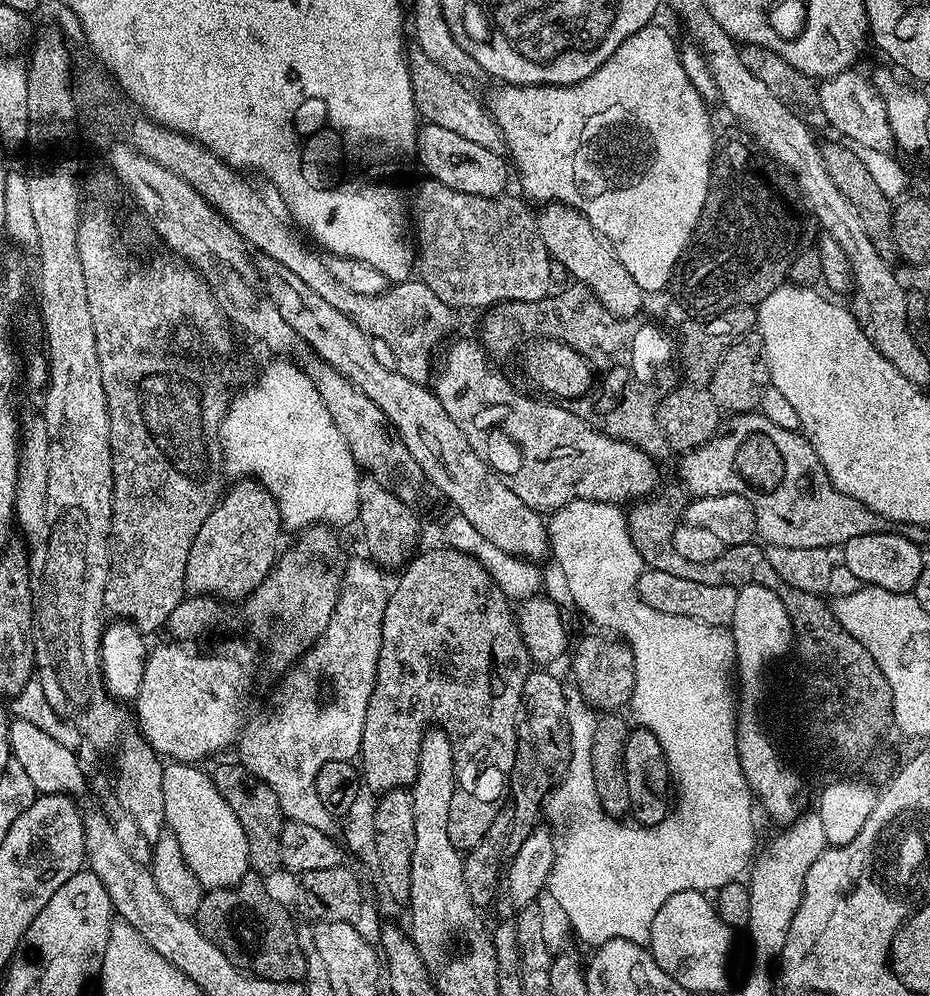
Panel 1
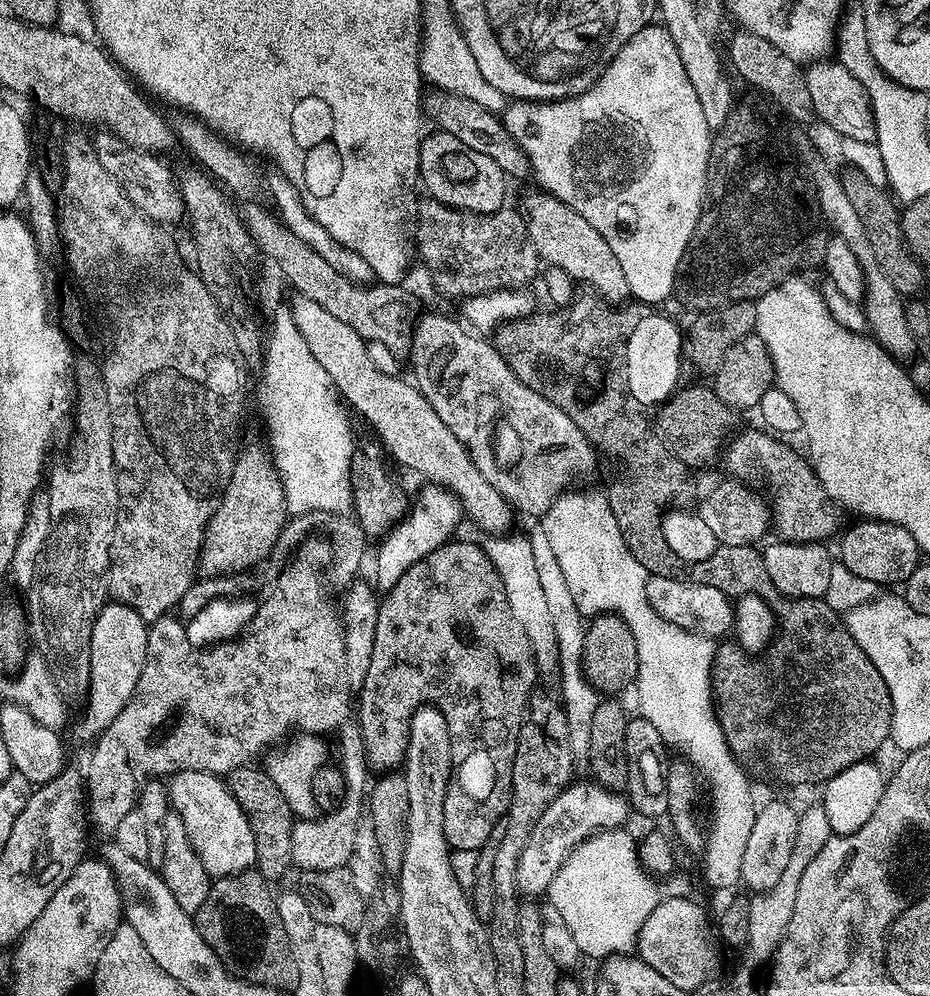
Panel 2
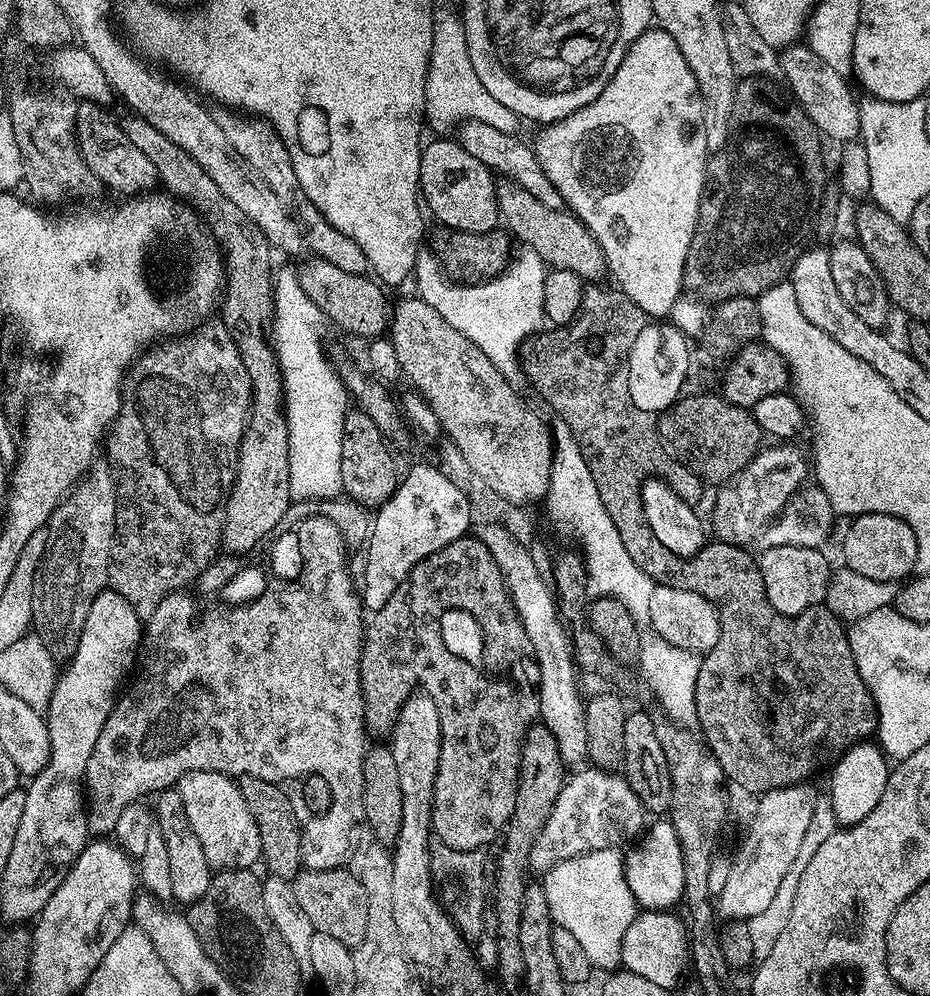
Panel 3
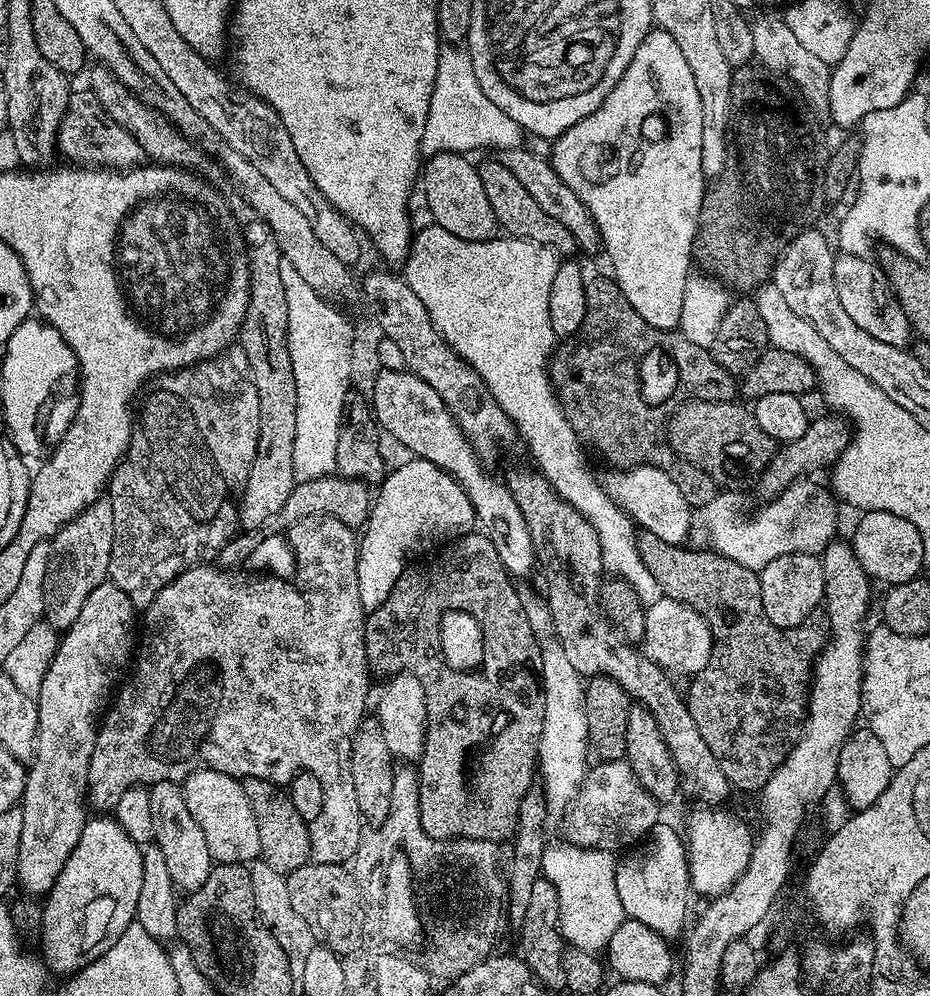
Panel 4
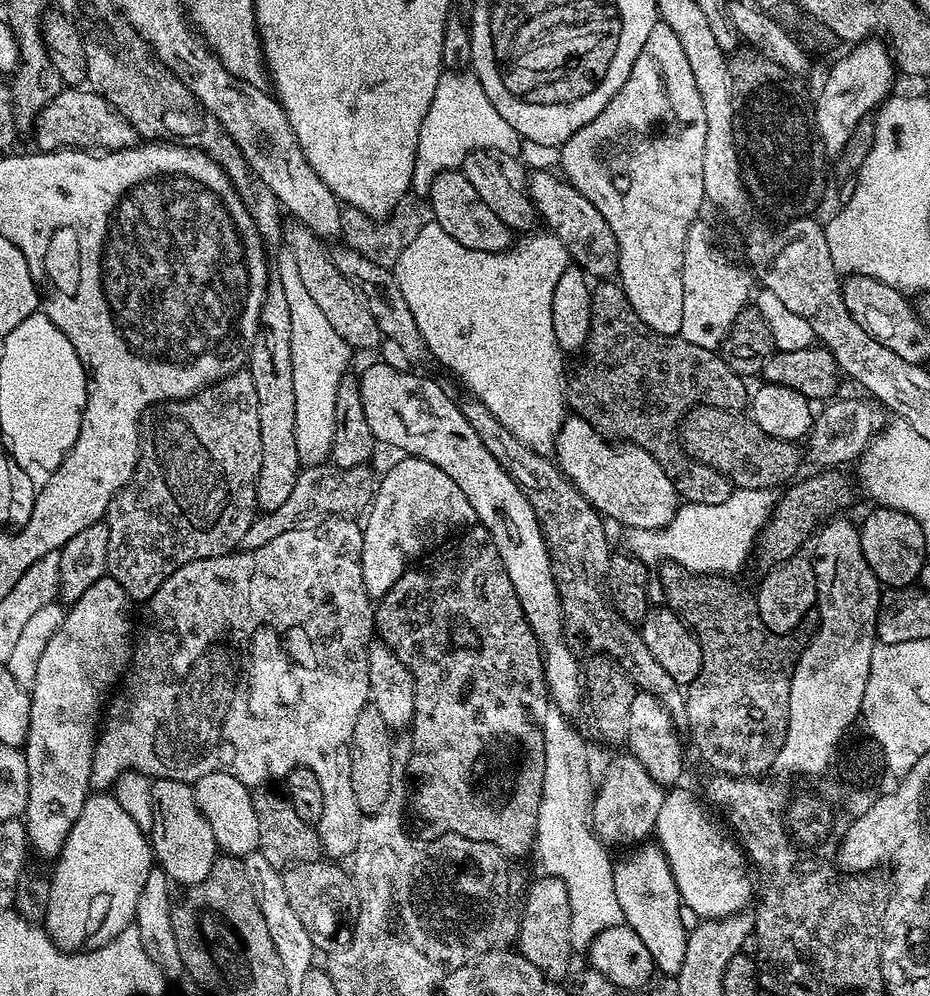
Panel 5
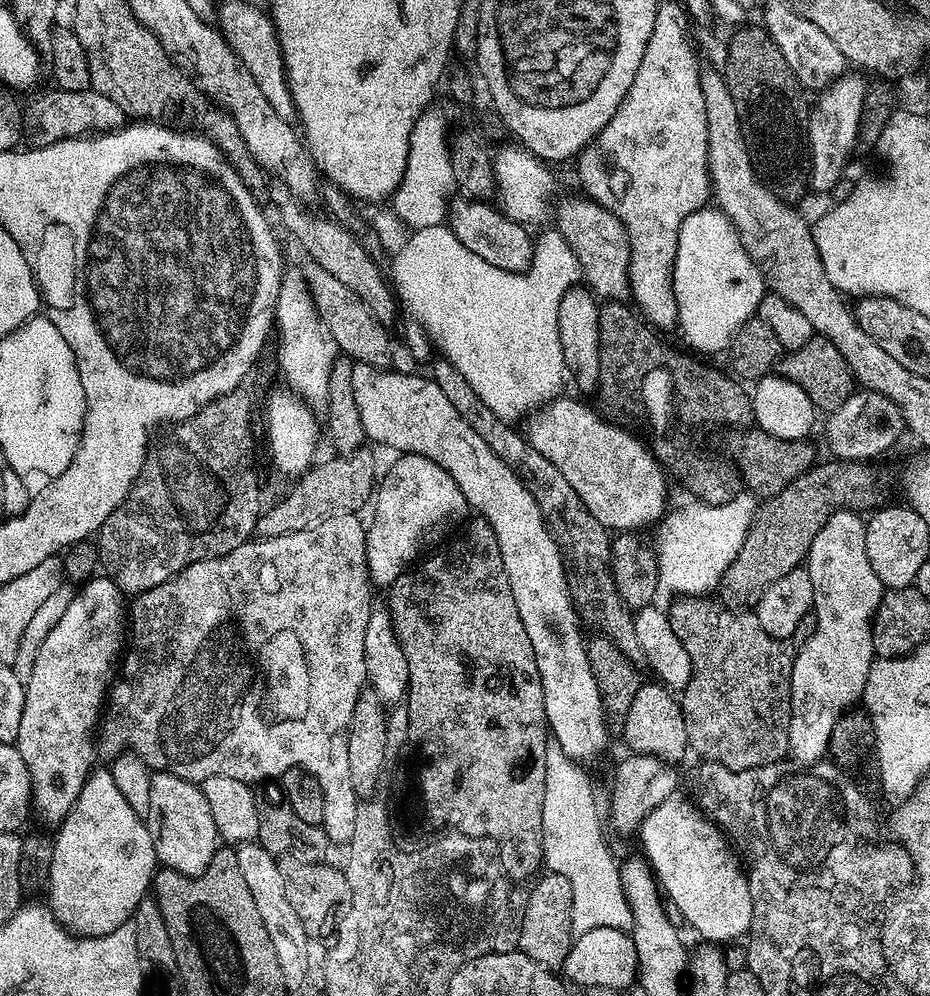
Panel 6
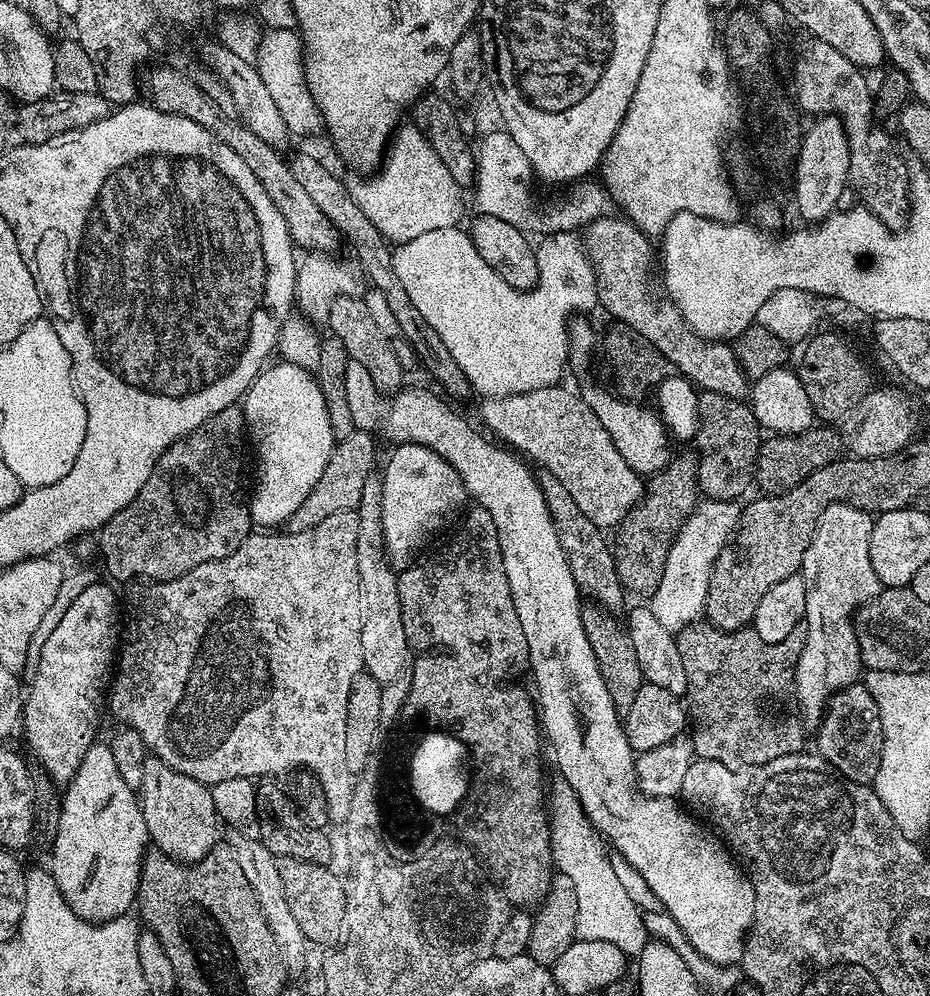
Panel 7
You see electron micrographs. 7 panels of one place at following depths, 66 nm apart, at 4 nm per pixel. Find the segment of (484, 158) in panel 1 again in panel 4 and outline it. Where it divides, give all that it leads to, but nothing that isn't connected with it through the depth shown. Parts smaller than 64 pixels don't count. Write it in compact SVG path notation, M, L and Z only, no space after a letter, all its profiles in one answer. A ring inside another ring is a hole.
M439 152L438 155L429 157L422 168L420 190L424 192L433 223L463 241L484 241L497 233L499 224L487 201L477 167L467 160L469 159L465 155L454 152Z

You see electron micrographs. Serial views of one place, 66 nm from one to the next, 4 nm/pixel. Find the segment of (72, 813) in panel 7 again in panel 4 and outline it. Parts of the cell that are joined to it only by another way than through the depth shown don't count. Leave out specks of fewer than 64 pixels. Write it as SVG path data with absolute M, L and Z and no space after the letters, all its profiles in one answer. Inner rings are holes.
M111 815L89 819L78 838L78 846L66 858L62 874L46 893L44 917L38 937L39 955L49 973L67 978L94 963L136 920L136 907L142 885L143 851L122 830Z

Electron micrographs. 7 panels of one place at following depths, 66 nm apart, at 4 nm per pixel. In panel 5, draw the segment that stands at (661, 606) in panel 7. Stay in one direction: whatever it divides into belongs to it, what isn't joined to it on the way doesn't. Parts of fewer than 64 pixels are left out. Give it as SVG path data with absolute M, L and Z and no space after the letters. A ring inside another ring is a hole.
M735 488L725 502L683 503L664 528L623 527L625 551L648 566L669 562L695 575L734 574L732 572L745 564L751 550L753 553L758 535L775 508L775 501L769 488Z

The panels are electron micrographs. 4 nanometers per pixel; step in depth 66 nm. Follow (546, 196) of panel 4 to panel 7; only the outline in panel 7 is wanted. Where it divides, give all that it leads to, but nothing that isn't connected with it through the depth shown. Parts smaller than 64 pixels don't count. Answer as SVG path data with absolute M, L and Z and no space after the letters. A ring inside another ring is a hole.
M612 215L599 216L582 228L584 251L596 272L599 307L604 307L616 319L613 321L642 334L697 389L743 401L749 395L750 381L738 362L735 347L722 340L702 338L671 302L666 302L663 295L656 296L656 284L652 281L653 241L631 220Z

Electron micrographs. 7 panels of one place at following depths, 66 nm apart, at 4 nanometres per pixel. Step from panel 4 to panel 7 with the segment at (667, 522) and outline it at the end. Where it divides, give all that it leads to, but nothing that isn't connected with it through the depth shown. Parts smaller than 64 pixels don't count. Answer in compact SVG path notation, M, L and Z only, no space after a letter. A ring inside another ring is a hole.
M564 387L539 388L513 396L485 399L480 408L483 427L493 437L501 436L496 438L506 440L504 442L511 449L523 454L529 461L537 460L543 471L552 472L554 478L570 490L570 498L574 498L590 522L602 530L615 529L644 495L645 481L640 481L636 473L639 471L628 464L616 448L597 415L573 389L571 392Z

